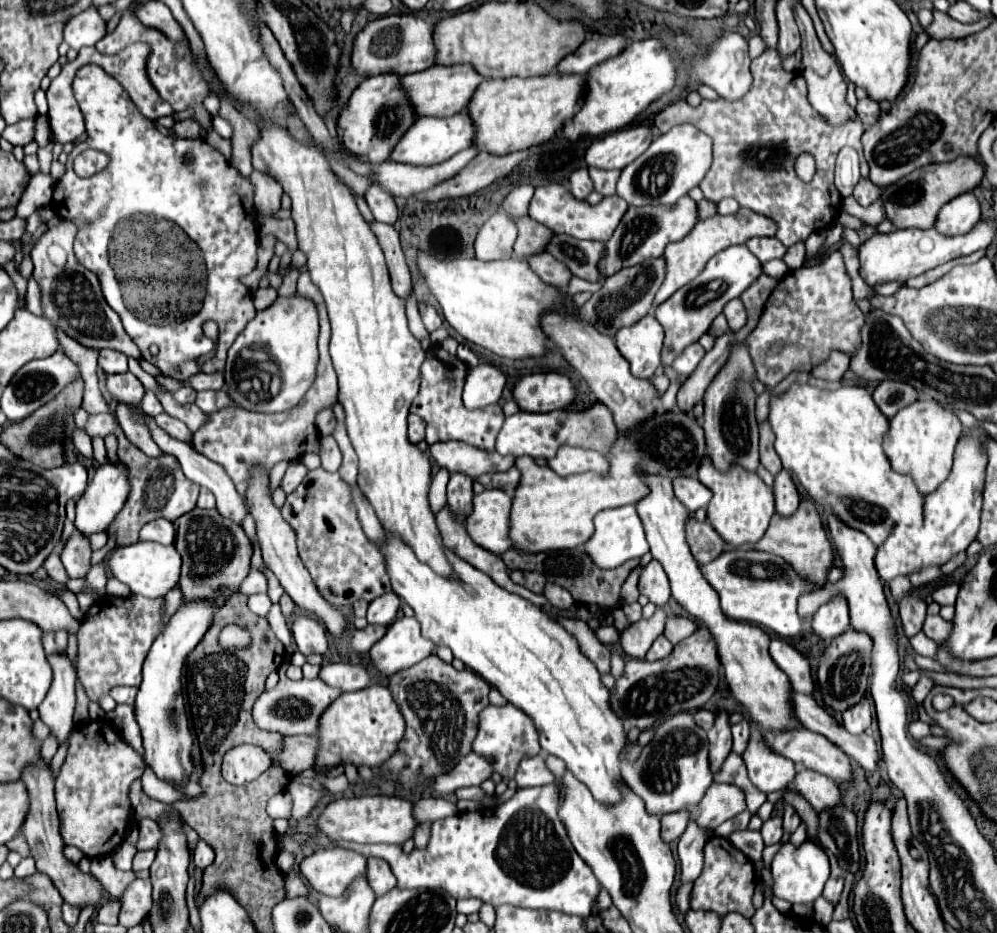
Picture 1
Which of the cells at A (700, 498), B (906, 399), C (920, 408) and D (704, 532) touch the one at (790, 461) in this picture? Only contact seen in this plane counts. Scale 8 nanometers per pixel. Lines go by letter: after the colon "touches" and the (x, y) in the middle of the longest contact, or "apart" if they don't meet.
A: apart
B: touches (879, 408)
C: touches (892, 465)
D: apart

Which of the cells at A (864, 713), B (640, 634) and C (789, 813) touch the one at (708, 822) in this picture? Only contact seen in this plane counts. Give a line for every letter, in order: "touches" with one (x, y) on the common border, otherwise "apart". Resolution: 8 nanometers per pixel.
A: apart
B: apart
C: apart

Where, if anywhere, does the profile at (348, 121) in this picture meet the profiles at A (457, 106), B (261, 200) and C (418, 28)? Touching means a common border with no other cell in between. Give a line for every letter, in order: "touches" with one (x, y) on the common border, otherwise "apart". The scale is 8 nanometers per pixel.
A: touches (407, 97)
B: apart
C: touches (384, 72)

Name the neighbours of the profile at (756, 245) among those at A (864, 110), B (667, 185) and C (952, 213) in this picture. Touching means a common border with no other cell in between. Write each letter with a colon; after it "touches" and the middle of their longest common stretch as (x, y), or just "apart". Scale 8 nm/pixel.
A: apart
B: apart
C: apart

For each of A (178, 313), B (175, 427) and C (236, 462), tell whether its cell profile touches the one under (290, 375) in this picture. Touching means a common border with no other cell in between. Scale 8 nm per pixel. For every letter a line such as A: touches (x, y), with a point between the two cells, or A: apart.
A: touches (235, 338)
B: apart
C: touches (316, 369)

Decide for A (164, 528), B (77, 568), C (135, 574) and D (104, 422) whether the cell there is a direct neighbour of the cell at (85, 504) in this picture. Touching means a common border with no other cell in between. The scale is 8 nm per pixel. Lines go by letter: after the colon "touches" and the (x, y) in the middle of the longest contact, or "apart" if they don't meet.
A: apart
B: touches (81, 533)
C: apart
D: touches (127, 494)

